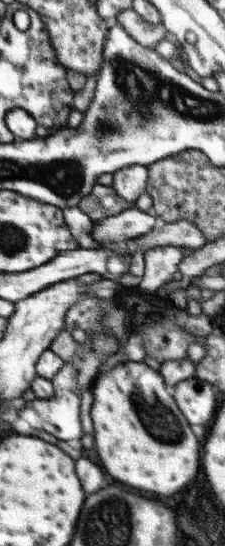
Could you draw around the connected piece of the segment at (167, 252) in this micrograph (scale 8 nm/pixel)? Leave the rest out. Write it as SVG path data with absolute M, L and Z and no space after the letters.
M176 245L152 247L144 252L145 270L138 289L141 293L154 294L162 286L169 285L173 273L177 273L184 259L181 248Z

